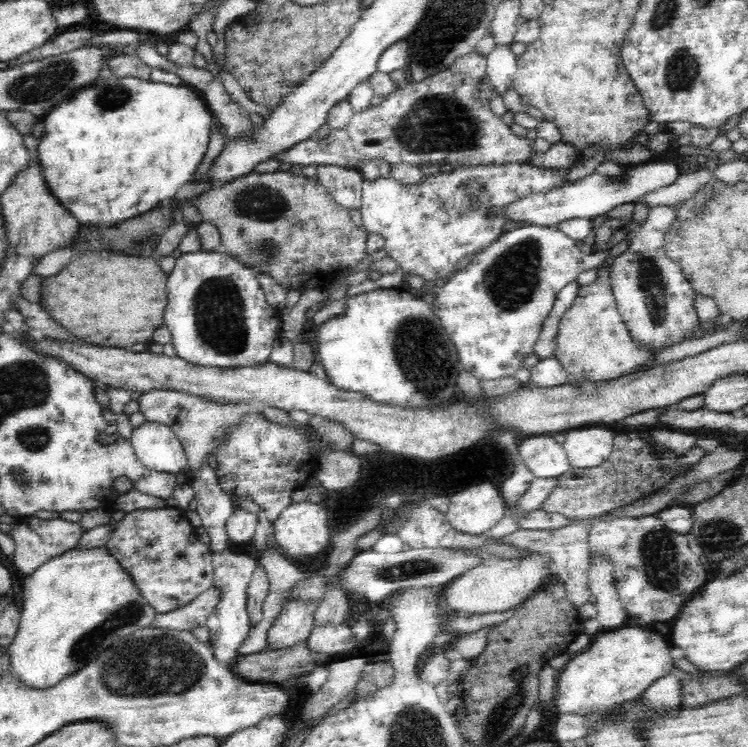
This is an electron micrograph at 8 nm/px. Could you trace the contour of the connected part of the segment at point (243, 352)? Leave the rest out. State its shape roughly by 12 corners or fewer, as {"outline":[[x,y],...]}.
{"outline":[[188,252],[168,275],[176,356],[262,366],[281,334],[256,273]]}

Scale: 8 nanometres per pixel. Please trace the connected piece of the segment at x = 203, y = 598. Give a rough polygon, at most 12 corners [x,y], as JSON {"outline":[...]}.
{"outline":[[215,585],[190,604],[157,613],[151,625],[193,631],[219,603]]}

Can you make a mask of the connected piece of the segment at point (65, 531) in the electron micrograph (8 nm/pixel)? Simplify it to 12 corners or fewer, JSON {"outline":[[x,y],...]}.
{"outline":[[14,516],[14,568],[26,577],[76,547],[78,522]]}

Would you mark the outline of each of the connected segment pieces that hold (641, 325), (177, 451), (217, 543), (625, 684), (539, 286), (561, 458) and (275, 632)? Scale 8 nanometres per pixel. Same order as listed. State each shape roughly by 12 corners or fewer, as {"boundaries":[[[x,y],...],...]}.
{"boundaries":[[[652,207],[609,272],[624,325],[673,346],[700,324],[697,292],[664,249]],[[145,421],[129,441],[148,471],[187,464],[168,425]],[[211,466],[188,474],[213,553],[230,546],[232,498]],[[596,634],[560,672],[555,705],[634,702],[675,671],[667,635]],[[502,233],[431,303],[459,366],[512,377],[560,290],[610,250]],[[551,435],[521,438],[521,460],[535,478],[571,468]],[[288,601],[268,628],[266,649],[302,643],[319,603]]]}

